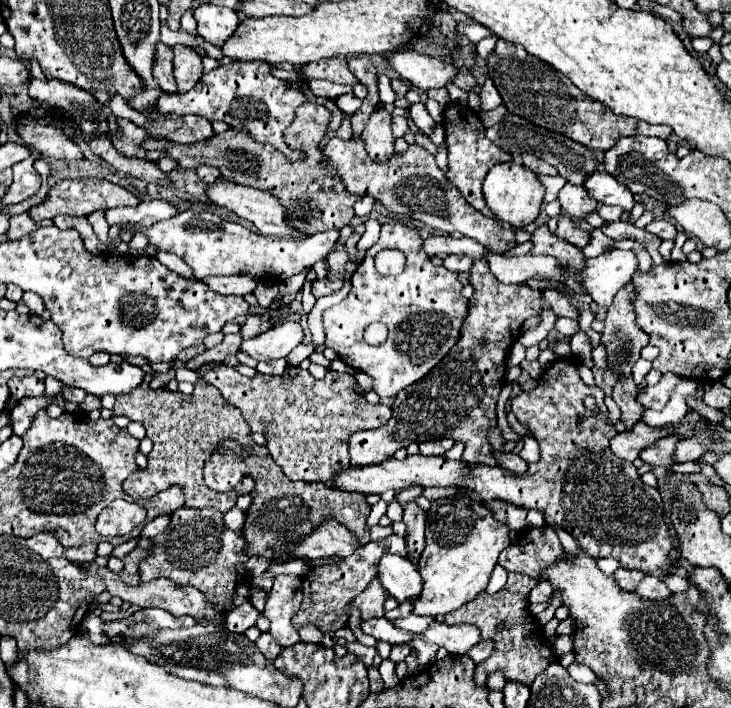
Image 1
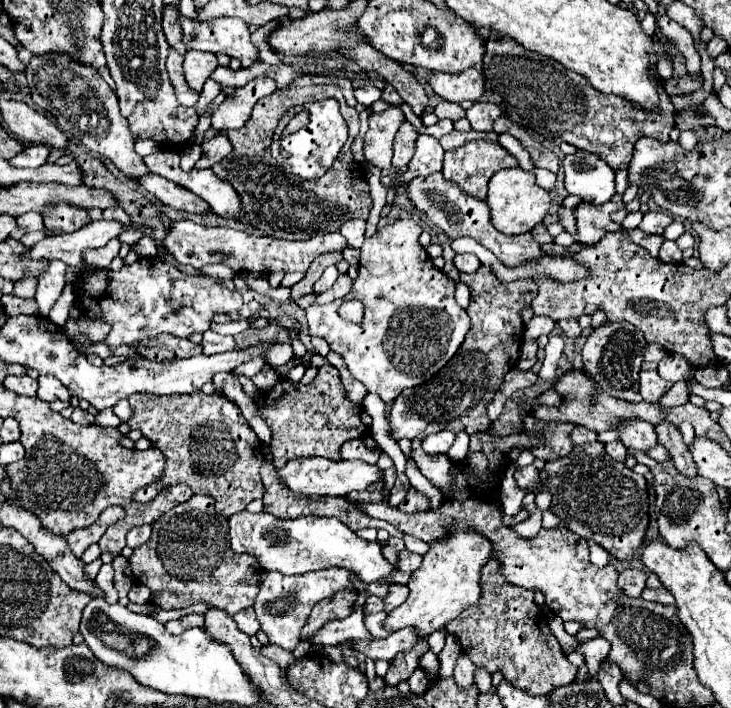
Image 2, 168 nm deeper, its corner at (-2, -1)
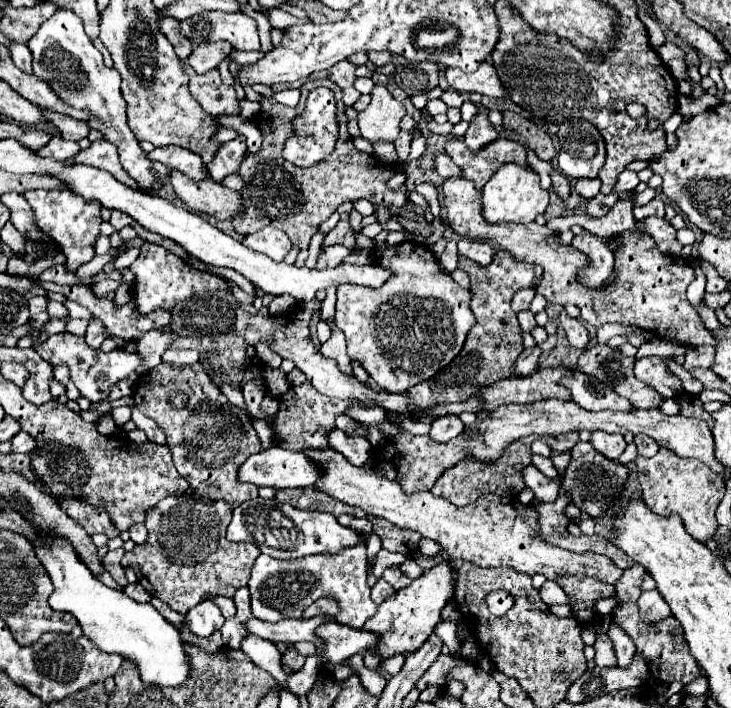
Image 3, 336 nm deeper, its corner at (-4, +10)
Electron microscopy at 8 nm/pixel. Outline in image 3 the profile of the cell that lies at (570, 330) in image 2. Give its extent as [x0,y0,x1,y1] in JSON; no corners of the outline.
[560,311,588,349]

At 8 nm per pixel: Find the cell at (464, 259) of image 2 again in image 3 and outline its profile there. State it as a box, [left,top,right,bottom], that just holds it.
[458,239,498,265]

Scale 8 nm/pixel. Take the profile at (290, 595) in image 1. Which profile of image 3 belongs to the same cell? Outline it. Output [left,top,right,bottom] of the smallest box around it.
[248,543,376,629]

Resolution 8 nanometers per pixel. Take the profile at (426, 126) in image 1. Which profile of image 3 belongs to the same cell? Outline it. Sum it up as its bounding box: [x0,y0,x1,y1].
[434,153,462,179]

